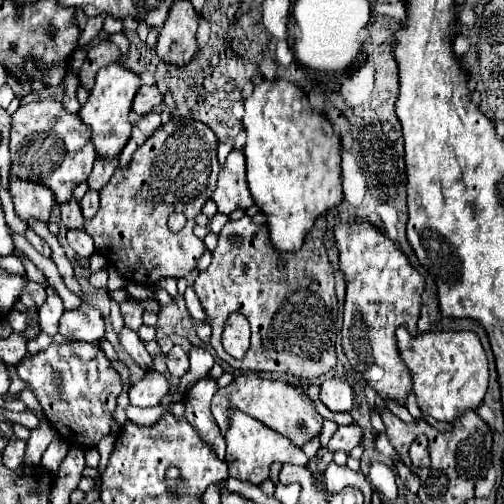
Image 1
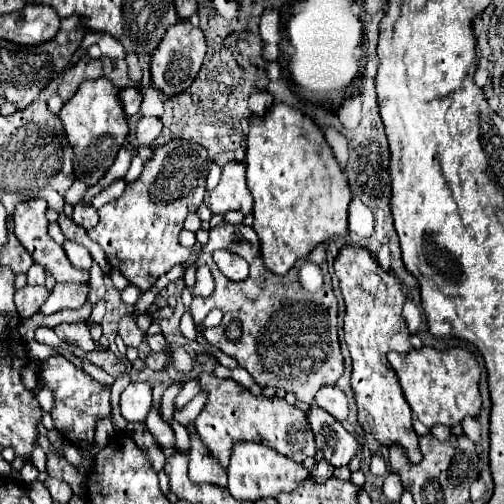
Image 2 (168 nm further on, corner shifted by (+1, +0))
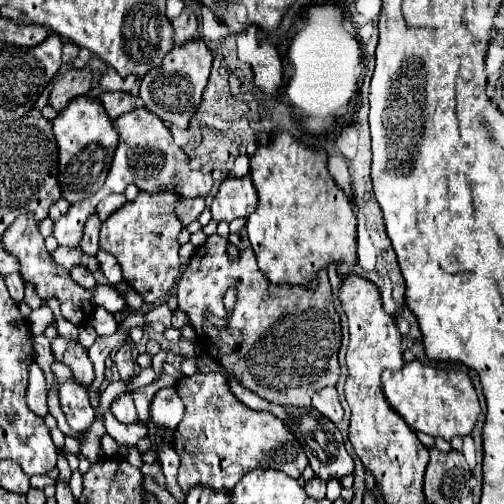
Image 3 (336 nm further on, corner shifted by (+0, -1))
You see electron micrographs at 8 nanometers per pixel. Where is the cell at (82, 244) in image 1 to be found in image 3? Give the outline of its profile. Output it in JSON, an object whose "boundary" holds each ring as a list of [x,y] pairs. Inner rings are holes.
{"boundary":[[[76,266],[76,268],[72,268],[72,278],[82,286],[82,288],[86,288],[86,290],[92,290],[94,286],[96,286],[96,280],[94,280],[94,276],[92,276],[92,272],[88,272],[88,270],[84,270],[84,268],[80,268],[80,266]]]}

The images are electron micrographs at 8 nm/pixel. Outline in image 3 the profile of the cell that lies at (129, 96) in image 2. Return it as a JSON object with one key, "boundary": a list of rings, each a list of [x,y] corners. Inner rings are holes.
{"boundary":[[[108,92],[108,94],[102,94],[100,102],[102,102],[102,106],[104,106],[104,110],[106,110],[106,114],[110,118],[118,118],[118,116],[134,110],[132,98],[126,92]]]}

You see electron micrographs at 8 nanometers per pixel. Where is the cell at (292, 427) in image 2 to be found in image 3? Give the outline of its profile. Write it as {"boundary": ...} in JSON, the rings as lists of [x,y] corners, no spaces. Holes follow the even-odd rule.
{"boundary":[[[198,372],[194,376],[184,376],[176,382],[176,392],[180,392],[180,400],[184,400],[186,408],[172,440],[172,446],[180,456],[178,484],[184,492],[192,486],[204,486],[230,494],[244,472],[272,468],[292,478],[300,478],[302,470],[308,466],[304,450],[284,424],[270,412],[254,412],[240,404],[220,374]]]}

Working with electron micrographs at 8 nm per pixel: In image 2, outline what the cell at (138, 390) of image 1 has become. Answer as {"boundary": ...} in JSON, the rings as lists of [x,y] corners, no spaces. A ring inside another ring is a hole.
{"boundary":[[[129,383],[121,393],[121,413],[127,421],[145,421],[151,409],[151,385],[149,383]]]}

